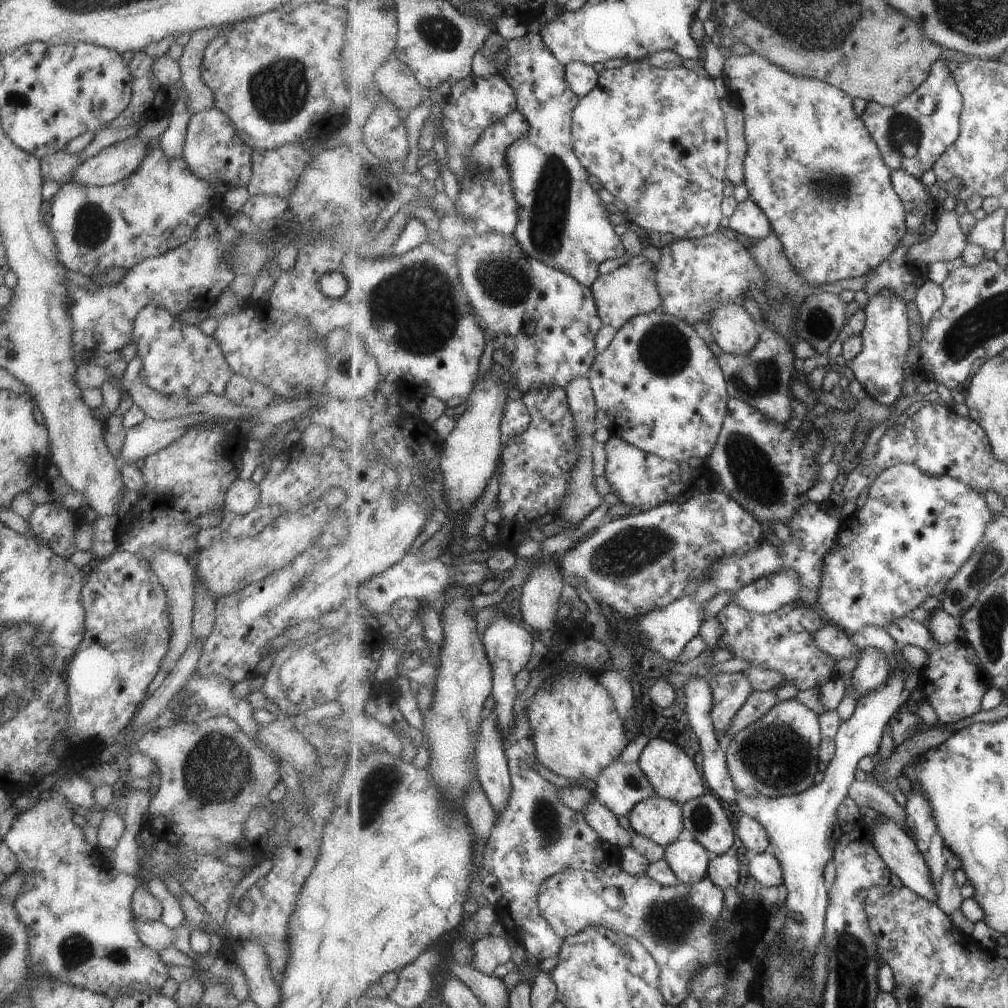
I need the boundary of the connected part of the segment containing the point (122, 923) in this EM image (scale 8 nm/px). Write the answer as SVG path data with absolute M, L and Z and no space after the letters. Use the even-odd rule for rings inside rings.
M54 788L51 789L53 798L49 798L49 800L38 799L37 805L31 808L31 810L24 812L17 811L15 813L15 817L2 840L9 850L16 855L18 870L24 875L20 891L17 893L13 904L17 916L27 929L27 957L29 958L27 961L29 964L29 974L25 986L27 991L30 980L37 975L49 975L52 979L59 979L64 983L79 988L86 988L87 990L100 995L103 995L109 986L117 986L117 988L120 988L122 991L129 987L141 987L142 984L145 984L147 988L154 988L155 991L159 991L161 986L163 986L163 982L168 978L168 966L159 959L159 955L154 950L141 944L141 941L138 939L134 916L131 914L130 909L130 898L137 886L136 877L134 875L128 875L121 871L117 871L109 865L108 862L104 862L103 854L101 854L97 849L91 847L91 845L87 843L87 840L85 840L85 837L83 837L81 827L72 823L73 812L65 806L65 802L63 802L64 796L61 796L61 793L57 793Z

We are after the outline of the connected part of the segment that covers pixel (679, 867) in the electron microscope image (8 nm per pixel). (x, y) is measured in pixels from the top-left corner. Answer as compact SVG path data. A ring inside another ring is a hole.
M696 838L690 841L677 839L666 847L665 855L680 882L685 884L695 884L705 879L714 857Z

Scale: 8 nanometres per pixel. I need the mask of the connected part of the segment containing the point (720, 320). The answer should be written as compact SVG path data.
M721 303L712 312L708 327L723 352L736 355L751 352L763 330L740 303Z

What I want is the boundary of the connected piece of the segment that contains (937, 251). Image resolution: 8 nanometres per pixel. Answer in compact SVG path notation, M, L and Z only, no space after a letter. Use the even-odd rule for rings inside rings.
M954 209L942 214L937 228L925 242L914 242L905 256L907 263L924 262L927 266L939 261L957 260L963 256L968 240L960 225L960 214Z

